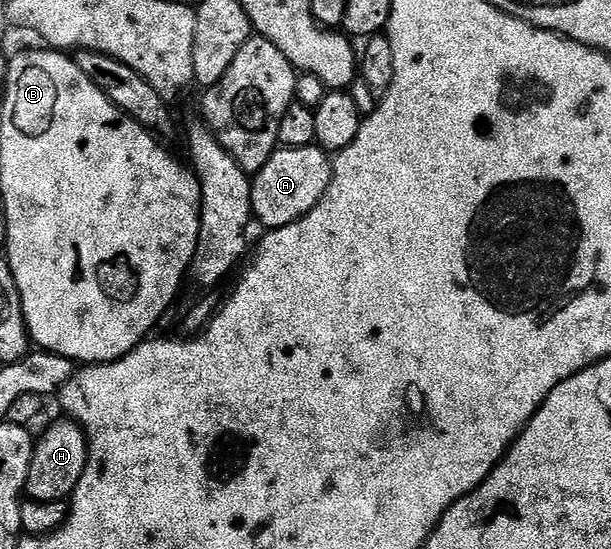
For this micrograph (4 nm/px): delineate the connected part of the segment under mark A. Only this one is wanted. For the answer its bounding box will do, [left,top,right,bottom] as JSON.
[251,146,332,229]

